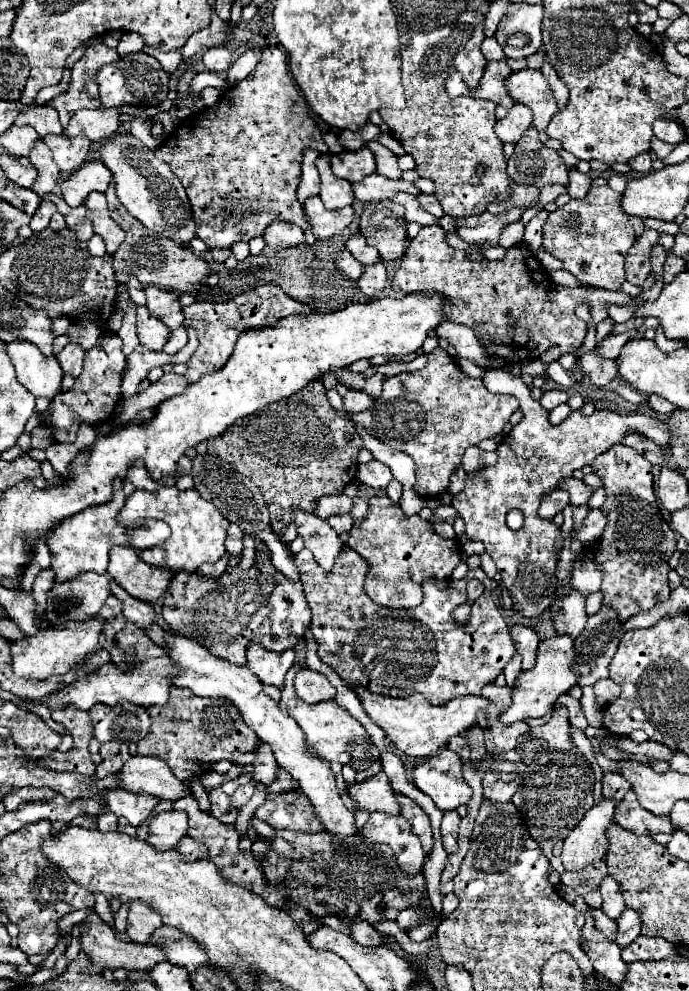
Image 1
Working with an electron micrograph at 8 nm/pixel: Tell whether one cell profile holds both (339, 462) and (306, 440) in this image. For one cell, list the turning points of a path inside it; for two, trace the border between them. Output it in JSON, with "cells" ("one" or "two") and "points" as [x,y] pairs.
{"cells":"one","points":[[323,451]]}

